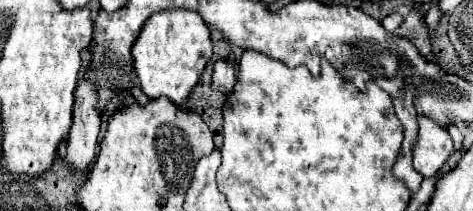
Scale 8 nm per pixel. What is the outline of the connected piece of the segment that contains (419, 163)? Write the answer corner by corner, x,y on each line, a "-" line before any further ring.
418,116
418,124
420,132
414,146
414,168
424,174
440,172
444,162
454,152
454,142
450,134
430,118

